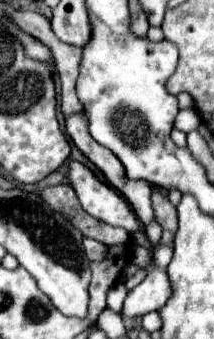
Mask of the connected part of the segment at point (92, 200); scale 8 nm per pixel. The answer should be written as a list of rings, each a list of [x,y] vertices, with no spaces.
[[[71,159],[69,171],[67,171],[69,185],[75,189],[83,209],[93,215],[95,219],[121,227],[127,233],[141,231],[137,215],[129,209],[129,203],[107,183],[101,183],[89,167],[83,163]]]

